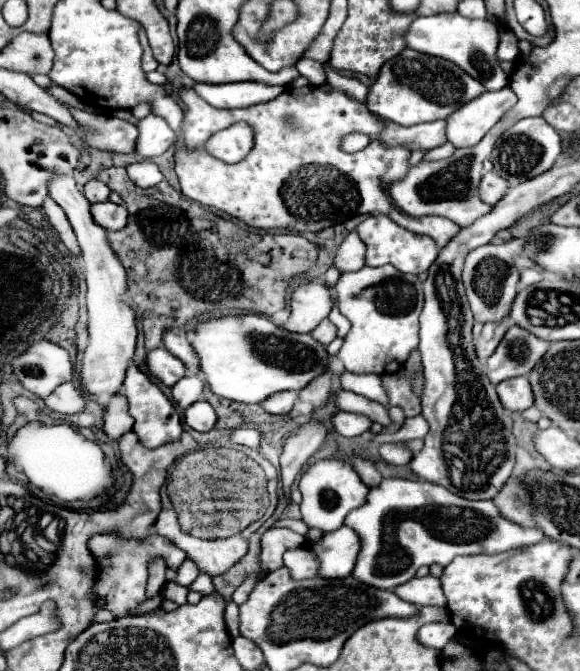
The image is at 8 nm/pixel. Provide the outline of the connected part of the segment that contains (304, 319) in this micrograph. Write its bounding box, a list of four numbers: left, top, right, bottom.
[285,280,335,334]

